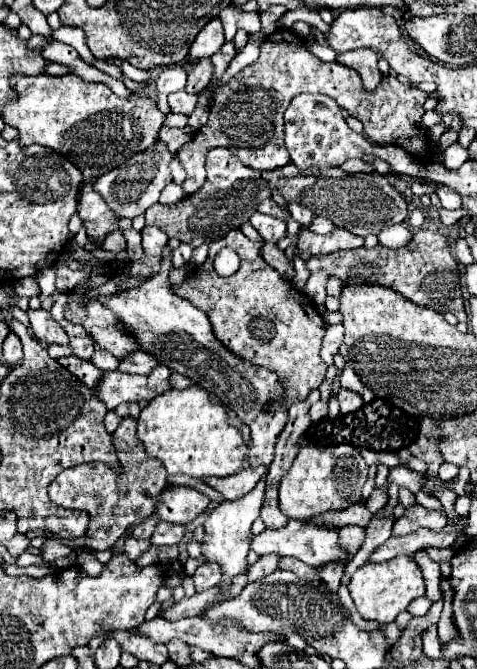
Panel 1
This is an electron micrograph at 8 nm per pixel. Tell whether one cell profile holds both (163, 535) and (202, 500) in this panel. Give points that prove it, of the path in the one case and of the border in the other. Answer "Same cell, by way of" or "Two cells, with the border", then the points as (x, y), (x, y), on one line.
Two cells, with the border (160, 520), (168, 521), (169, 523), (174, 524), (181, 524), (188, 527)

